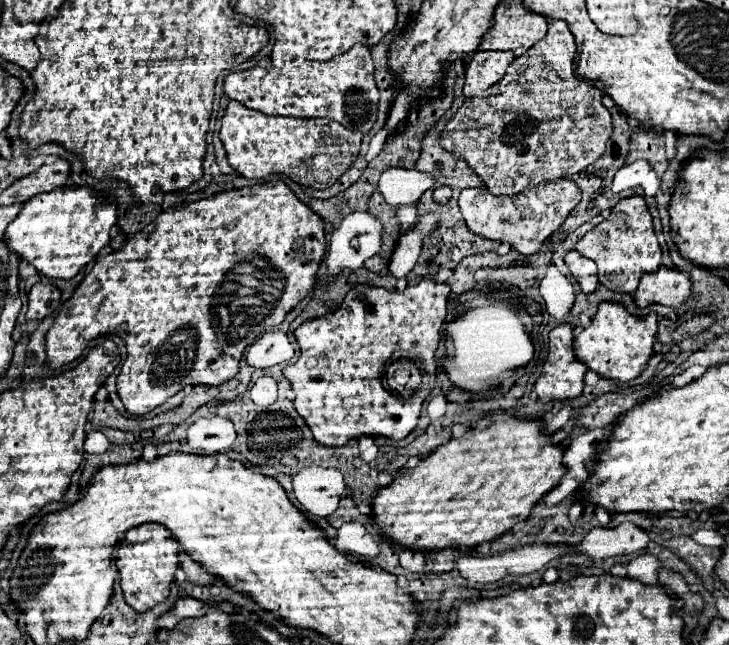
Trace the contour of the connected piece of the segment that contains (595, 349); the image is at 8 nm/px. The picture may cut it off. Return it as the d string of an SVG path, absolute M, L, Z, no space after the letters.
M603 302L597 308L591 326L579 332L573 340L577 360L585 362L589 370L597 372L603 378L613 378L619 382L629 382L637 378L647 366L653 354L653 342L657 334L657 314L649 312L643 318L637 318L623 308L623 304Z

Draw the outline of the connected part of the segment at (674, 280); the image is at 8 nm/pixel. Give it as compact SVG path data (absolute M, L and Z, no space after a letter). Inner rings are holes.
M661 266L657 272L651 272L641 278L641 284L633 296L637 306L641 308L653 302L677 308L689 296L689 292L691 292L691 280L685 272Z

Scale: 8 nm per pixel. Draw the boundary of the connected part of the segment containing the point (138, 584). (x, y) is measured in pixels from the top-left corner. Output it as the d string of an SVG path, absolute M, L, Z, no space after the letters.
M149 522L143 526L131 528L127 532L123 544L119 546L119 556L115 564L119 570L119 584L121 584L125 602L133 610L145 612L169 596L175 570L179 566L177 554L179 554L179 544L173 538L173 534L167 528L163 528L163 524Z

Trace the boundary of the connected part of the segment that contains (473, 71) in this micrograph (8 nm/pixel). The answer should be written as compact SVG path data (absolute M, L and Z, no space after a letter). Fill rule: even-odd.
M477 50L471 58L471 62L465 66L465 86L463 86L463 94L467 98L471 96L481 96L491 84L499 82L505 72L507 66L513 62L513 52L481 52Z

